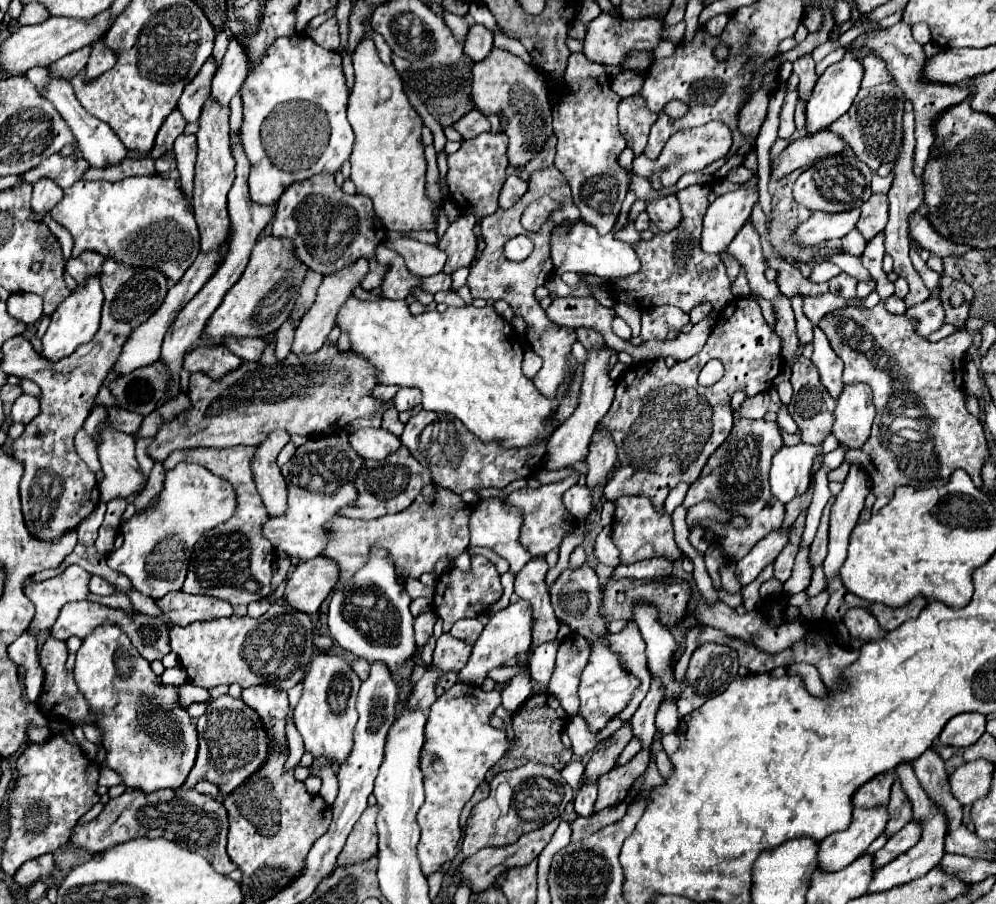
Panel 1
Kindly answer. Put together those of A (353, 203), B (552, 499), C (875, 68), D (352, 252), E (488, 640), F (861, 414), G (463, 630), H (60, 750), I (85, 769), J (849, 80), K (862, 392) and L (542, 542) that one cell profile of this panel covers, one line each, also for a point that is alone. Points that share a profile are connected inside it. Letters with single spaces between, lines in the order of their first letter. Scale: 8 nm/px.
A D
B L
C
E
F K
G
H I
J

